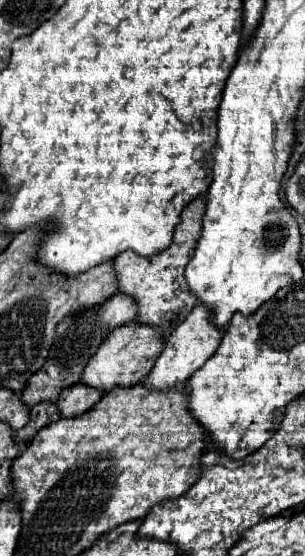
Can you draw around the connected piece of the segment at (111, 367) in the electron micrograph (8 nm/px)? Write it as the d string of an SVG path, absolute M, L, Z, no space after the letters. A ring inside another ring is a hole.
M133 320L115 328L109 332L105 342L99 346L97 354L89 358L87 368L83 370L83 384L89 384L97 390L109 392L117 386L133 386L141 382L147 372L151 372L155 360L159 358L159 352L163 350L163 340L159 340L159 328L147 328L147 324L135 324Z

